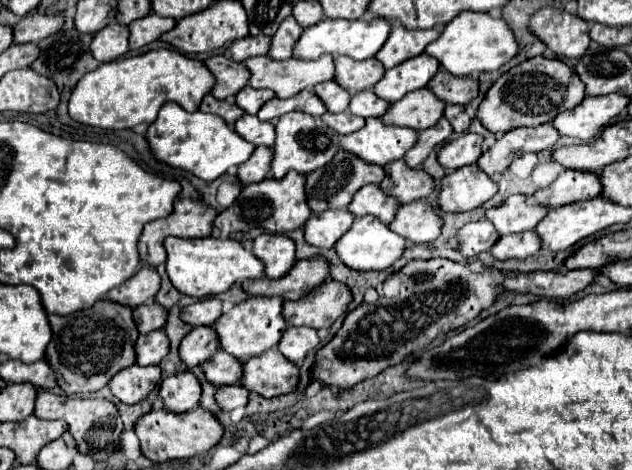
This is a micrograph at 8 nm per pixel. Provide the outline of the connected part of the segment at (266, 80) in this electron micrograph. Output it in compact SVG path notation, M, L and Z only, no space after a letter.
M256 56L256 58L246 60L244 66L250 70L248 86L252 86L252 88L270 88L270 90L276 92L276 98L290 98L296 92L310 90L316 84L334 78L332 76L334 74L332 56L320 56L318 60L306 60L306 62L304 60L294 60L294 58L284 60L284 62L276 62L276 60L270 60L268 56Z

